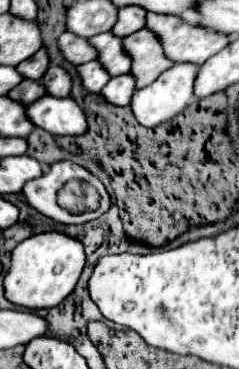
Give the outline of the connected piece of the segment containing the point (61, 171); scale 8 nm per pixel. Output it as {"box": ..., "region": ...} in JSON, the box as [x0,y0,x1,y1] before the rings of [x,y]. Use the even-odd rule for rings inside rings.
{"box":[21,160,109,224],"region":[[[61,160],[61,162],[55,162],[51,168],[49,168],[49,172],[45,172],[43,176],[39,176],[39,178],[35,178],[35,180],[29,180],[23,188],[21,188],[21,194],[25,196],[25,202],[33,208],[33,210],[37,210],[39,214],[43,214],[43,216],[47,216],[47,218],[51,218],[53,222],[61,222],[61,224],[83,224],[83,222],[89,222],[89,220],[95,220],[95,218],[99,218],[103,212],[107,212],[109,210],[109,194],[105,192],[105,188],[103,188],[103,184],[93,176],[93,174],[89,174],[85,168],[81,168],[81,166],[77,166],[75,162],[71,162],[71,160]],[[67,180],[83,180],[83,182],[89,182],[97,192],[99,192],[99,196],[101,196],[101,202],[99,202],[99,206],[97,206],[97,210],[93,210],[93,212],[85,212],[85,214],[69,214],[67,210],[63,210],[59,204],[57,204],[57,190],[67,182]]]}

